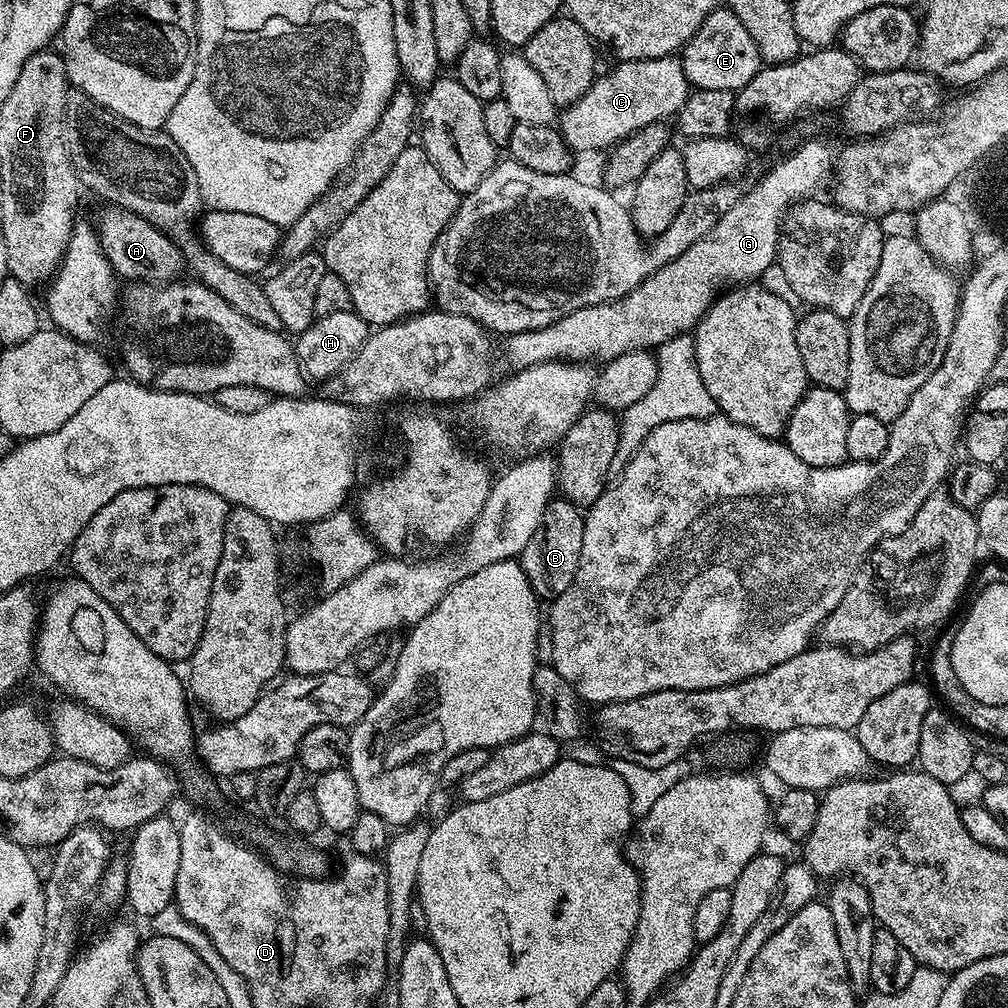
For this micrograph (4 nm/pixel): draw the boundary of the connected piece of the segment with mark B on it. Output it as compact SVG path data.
M553 498L542 514L538 530L534 530L534 538L530 538L530 542L526 542L521 550L518 557L520 565L541 601L557 600L570 586L570 582L574 582L574 574L578 574L578 562L582 554L584 518L585 513L571 501Z

